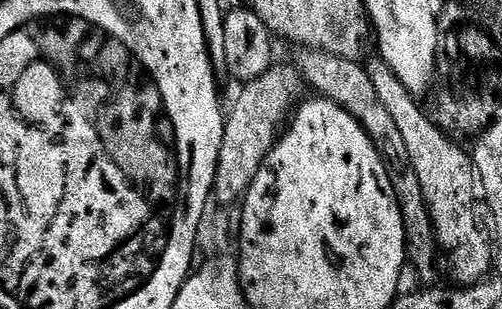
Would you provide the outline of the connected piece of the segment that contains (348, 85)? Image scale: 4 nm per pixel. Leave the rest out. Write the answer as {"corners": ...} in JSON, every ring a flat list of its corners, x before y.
{"corners":[[300,47,293,60,293,66,300,72,304,83,311,89,316,88,318,95,325,100,332,100,341,110,353,114,359,120,359,125,371,135,378,145,383,165,389,174,389,182,393,186,393,194,397,198,397,206,401,210,401,218,405,226,407,239,407,258,410,267,424,280,424,285,436,283,439,276,439,260,441,264,441,249,439,240,435,237,433,218,429,214,429,206,425,202,425,190,421,190,421,178,417,178,415,168,409,158,409,149,405,146,405,137,393,122,389,110,385,110,385,102,377,95,377,89,369,79,366,67,360,61,337,58,337,54,322,52,316,48]]}

